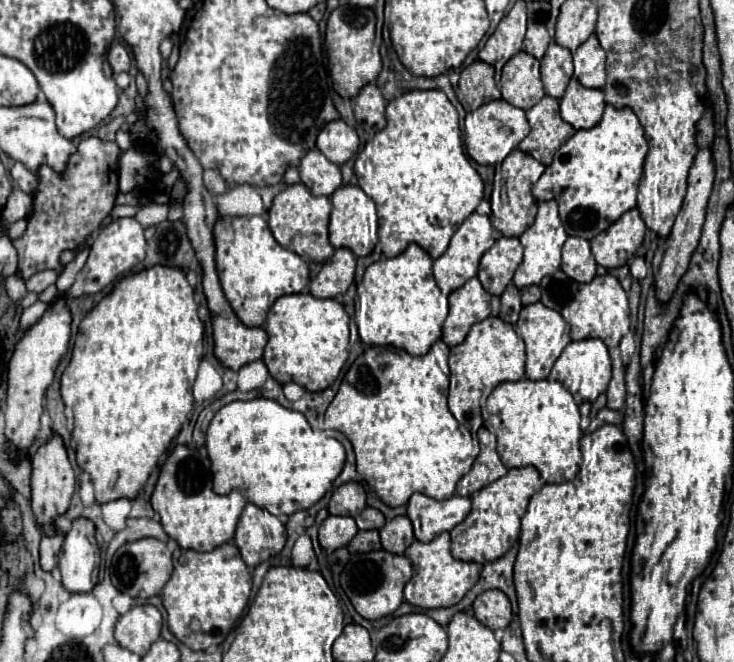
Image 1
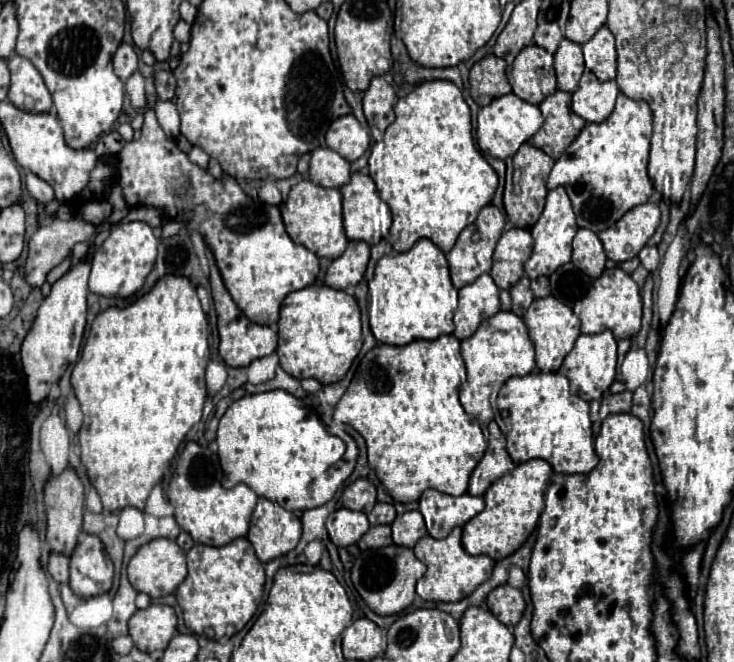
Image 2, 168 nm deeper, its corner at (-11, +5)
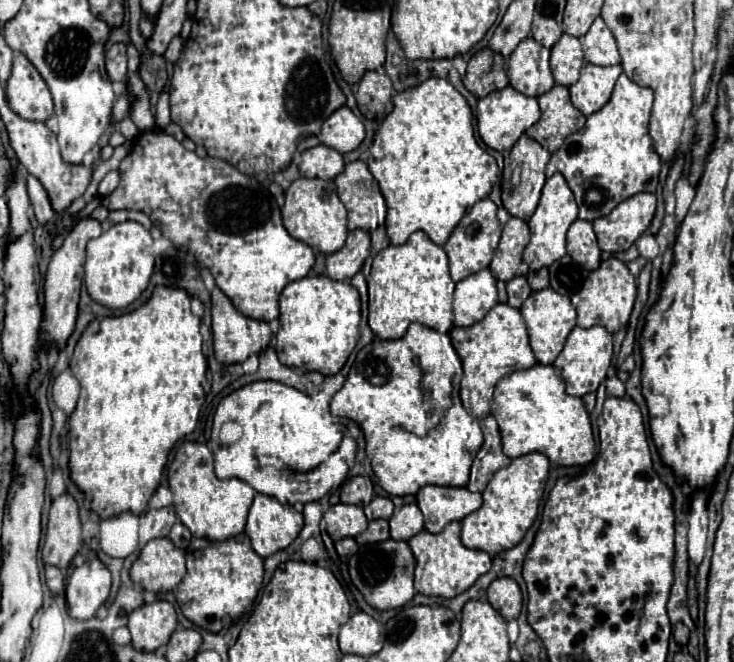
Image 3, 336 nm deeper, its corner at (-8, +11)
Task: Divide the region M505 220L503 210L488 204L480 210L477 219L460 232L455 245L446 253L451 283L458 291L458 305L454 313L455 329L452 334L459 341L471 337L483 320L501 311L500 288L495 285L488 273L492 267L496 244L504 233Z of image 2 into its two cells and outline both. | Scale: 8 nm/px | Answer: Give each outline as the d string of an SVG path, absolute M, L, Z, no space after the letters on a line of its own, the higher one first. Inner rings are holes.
M488 204L480 210L477 219L462 230L451 251L446 253L451 283L459 291L463 286L475 282L481 274L489 273L492 267L492 256L499 239L504 233L506 215L493 204Z
M488 273L458 291L458 305L454 313L453 336L459 341L472 336L479 324L501 311L500 288Z

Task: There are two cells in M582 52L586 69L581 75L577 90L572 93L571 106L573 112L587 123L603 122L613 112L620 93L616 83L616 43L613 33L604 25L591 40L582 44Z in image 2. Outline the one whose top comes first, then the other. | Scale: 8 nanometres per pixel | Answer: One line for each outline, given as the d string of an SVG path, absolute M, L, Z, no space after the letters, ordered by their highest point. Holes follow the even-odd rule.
M606 25L582 44L584 64L586 69L595 74L602 81L616 79L616 43L613 33Z
M584 69L577 90L572 93L572 109L587 123L606 120L614 110L620 90L616 79L602 81Z

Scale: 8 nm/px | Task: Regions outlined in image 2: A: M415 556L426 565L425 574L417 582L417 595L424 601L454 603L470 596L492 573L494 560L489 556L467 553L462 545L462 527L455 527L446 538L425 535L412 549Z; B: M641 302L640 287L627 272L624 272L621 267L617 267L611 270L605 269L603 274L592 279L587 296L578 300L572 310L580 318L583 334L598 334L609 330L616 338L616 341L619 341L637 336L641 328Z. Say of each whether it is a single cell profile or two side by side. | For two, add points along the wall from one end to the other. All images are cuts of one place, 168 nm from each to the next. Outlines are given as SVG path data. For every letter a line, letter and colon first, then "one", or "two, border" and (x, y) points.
A: one
B: one

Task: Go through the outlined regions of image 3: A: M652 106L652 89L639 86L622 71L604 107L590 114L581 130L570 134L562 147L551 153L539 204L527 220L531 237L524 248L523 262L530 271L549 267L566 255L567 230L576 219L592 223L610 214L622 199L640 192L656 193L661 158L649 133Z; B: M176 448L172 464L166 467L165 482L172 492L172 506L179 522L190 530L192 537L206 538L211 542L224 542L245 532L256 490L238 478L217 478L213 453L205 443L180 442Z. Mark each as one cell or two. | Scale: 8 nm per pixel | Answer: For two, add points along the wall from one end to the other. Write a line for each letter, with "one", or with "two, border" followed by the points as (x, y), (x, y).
A: two, border (547, 177), (557, 171), (564, 178), (574, 196), (578, 208), (578, 218)
B: one

